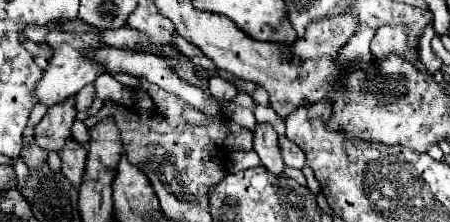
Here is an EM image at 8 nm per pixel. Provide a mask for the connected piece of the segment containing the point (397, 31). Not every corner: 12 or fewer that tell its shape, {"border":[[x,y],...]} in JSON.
{"border":[[383,25],[371,41],[375,61],[391,53],[415,63],[417,47],[409,47],[407,27]]}

